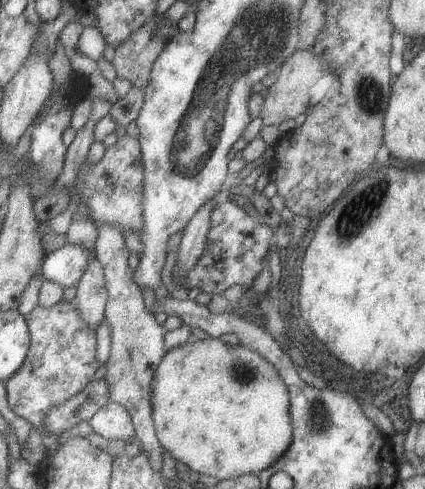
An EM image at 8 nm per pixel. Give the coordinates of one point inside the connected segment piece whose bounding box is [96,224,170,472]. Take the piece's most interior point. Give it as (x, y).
(138, 347)

